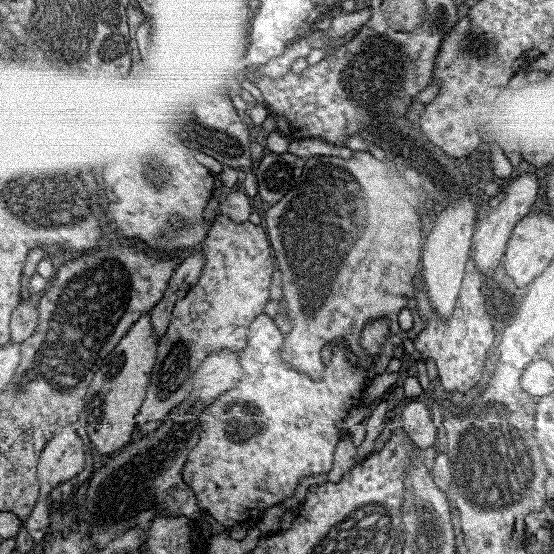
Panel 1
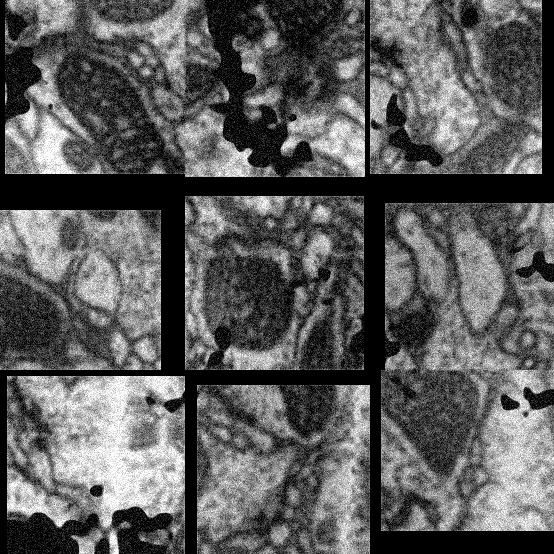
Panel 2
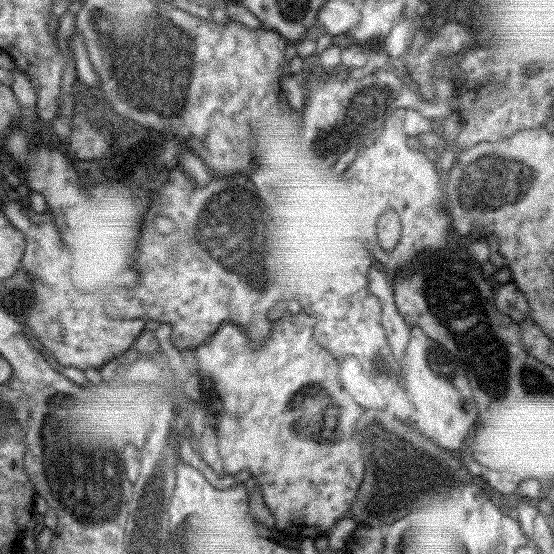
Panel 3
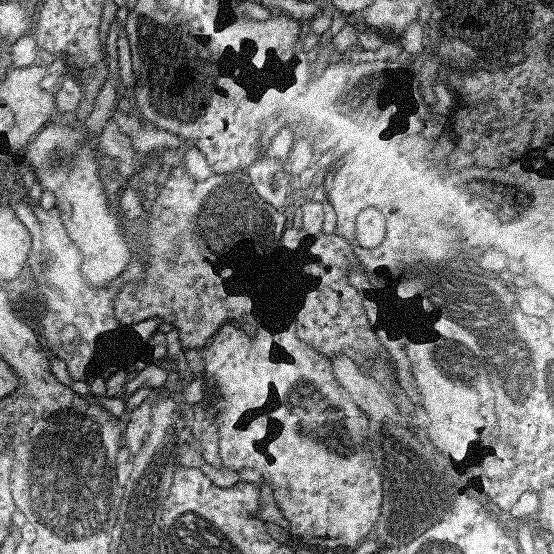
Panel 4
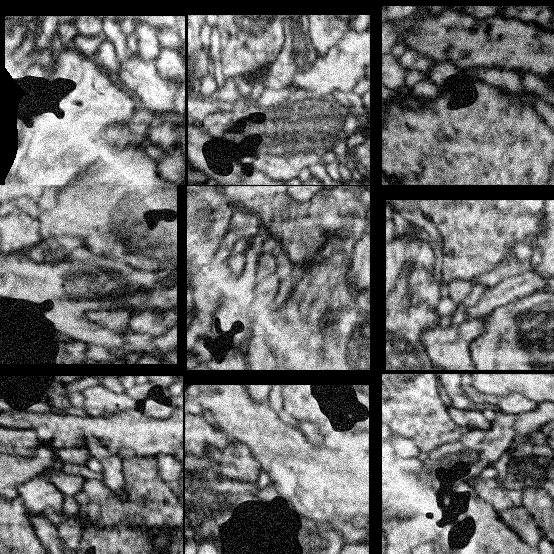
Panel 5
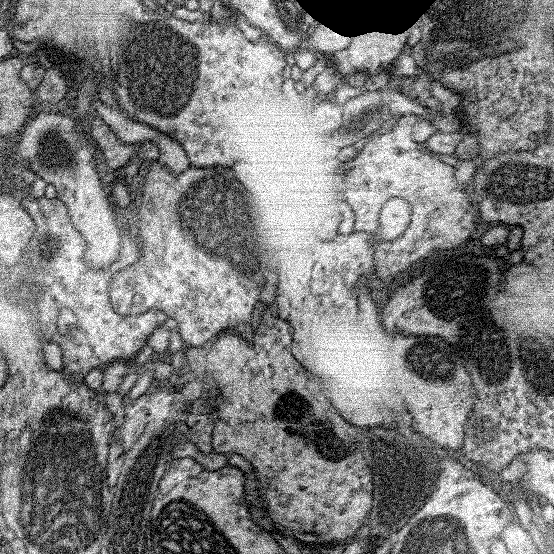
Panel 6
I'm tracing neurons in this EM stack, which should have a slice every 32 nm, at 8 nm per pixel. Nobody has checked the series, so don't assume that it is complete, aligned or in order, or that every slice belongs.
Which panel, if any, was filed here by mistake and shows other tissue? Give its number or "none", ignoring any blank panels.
5

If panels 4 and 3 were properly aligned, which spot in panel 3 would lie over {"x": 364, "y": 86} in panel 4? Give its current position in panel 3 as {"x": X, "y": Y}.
{"x": 358, "y": 106}

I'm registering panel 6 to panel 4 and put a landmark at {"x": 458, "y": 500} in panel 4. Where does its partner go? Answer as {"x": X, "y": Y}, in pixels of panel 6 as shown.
{"x": 450, "y": 474}

